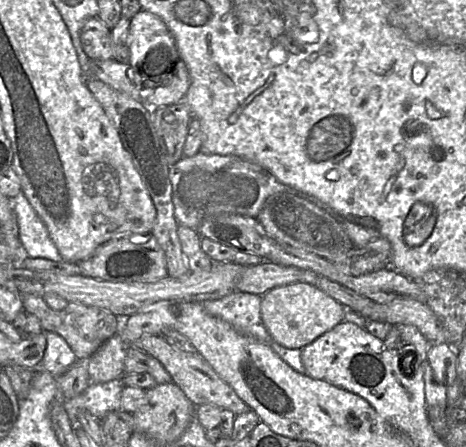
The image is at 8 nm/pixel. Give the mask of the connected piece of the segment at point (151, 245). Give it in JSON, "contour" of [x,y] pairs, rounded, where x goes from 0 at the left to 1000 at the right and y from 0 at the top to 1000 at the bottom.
{"contour":[[[322,523],[238,535],[167,595],[176,617],[236,631],[333,631],[361,617],[354,566]]]}

